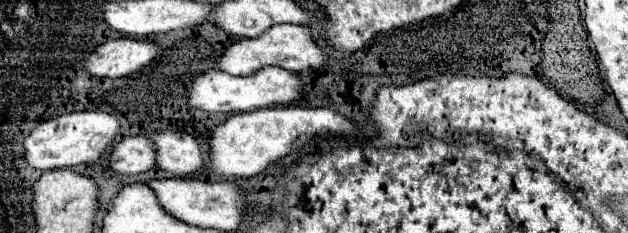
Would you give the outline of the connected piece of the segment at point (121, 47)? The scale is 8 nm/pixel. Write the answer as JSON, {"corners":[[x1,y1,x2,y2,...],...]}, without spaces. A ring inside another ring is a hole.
{"corners":[[112,39,96,47,86,59,84,69,94,77,126,77,158,59,158,47,150,41]]}

